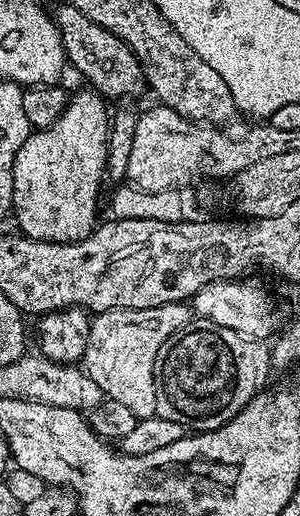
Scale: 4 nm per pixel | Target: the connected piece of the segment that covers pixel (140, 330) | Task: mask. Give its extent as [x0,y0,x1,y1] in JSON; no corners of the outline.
[84,302,190,418]

